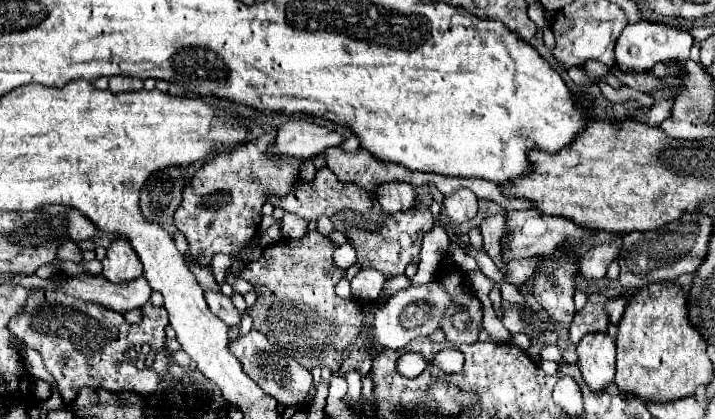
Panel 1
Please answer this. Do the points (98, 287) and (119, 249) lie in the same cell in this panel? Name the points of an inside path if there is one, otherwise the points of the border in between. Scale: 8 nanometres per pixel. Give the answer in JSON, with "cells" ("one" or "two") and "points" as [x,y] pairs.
{"cells":"two","points":[[101,275],[106,280],[116,284],[127,282],[143,275]]}

